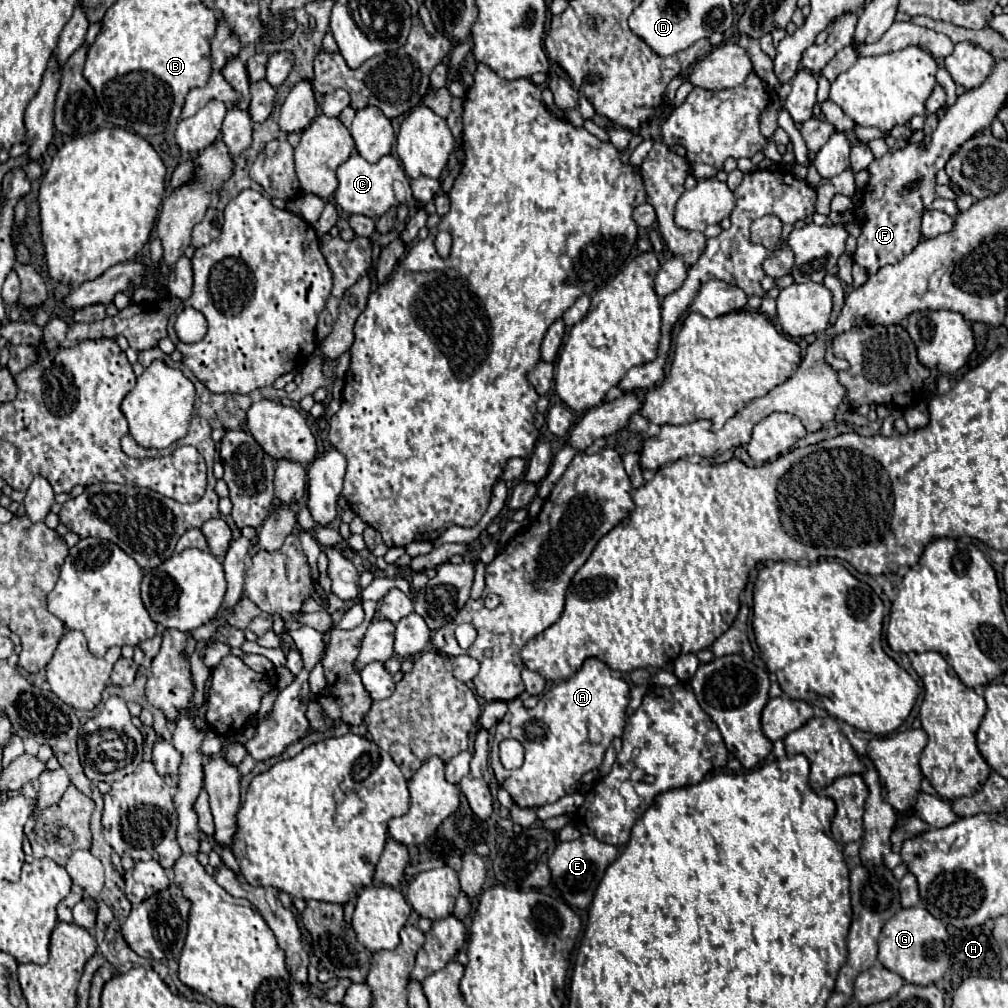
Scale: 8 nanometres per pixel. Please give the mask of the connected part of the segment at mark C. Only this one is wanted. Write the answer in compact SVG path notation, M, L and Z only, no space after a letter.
M353 153L339 169L337 169L339 187L335 191L335 203L347 215L365 215L365 217L381 217L389 211L389 207L397 207L401 203L412 203L413 196L410 188L410 179L406 177L401 163L385 155L377 163L367 163L359 153Z

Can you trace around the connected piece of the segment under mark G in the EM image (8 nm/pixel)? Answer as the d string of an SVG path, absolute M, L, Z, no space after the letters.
M909 907L895 913L881 929L879 935L879 961L903 975L907 983L929 985L937 983L949 967L949 953L947 953L947 929L945 925L935 919L925 907Z

